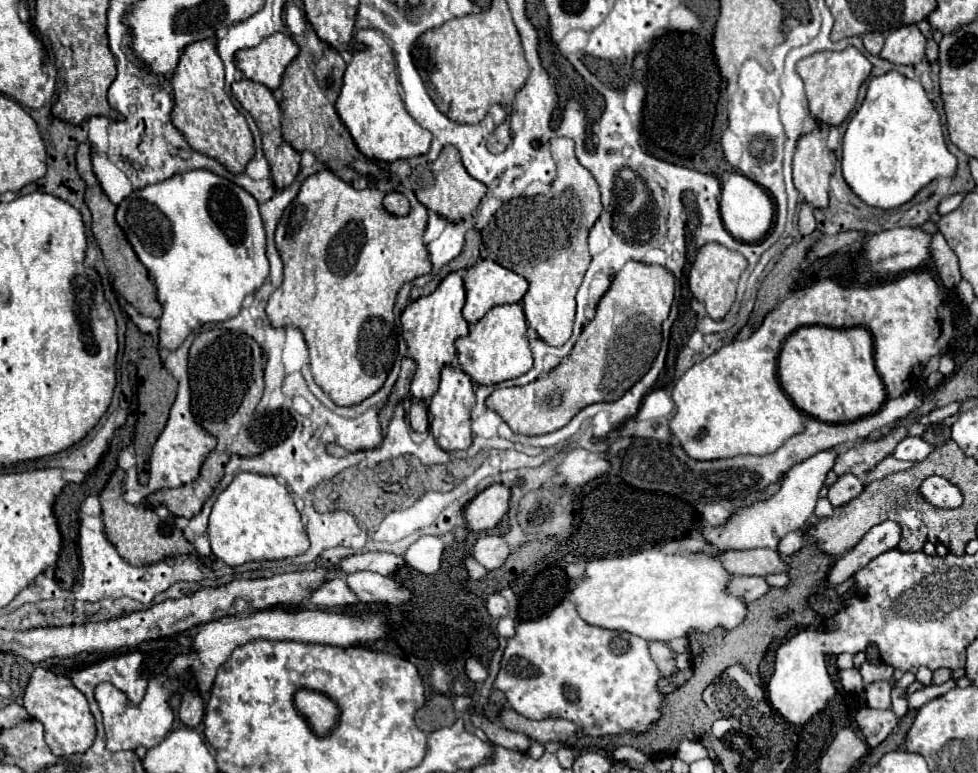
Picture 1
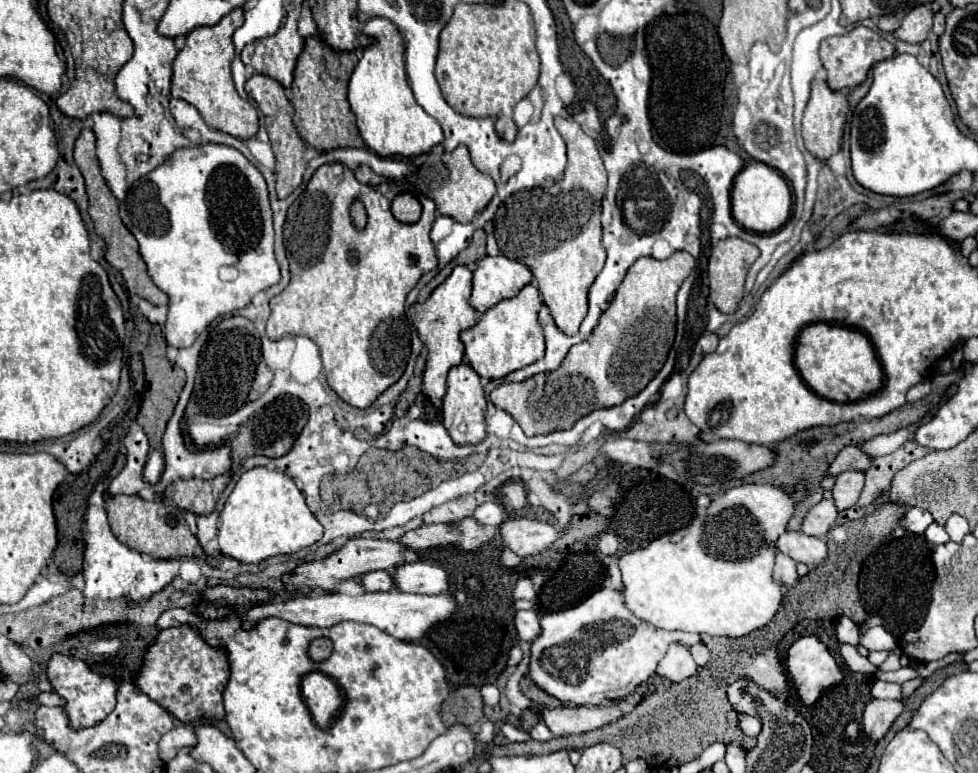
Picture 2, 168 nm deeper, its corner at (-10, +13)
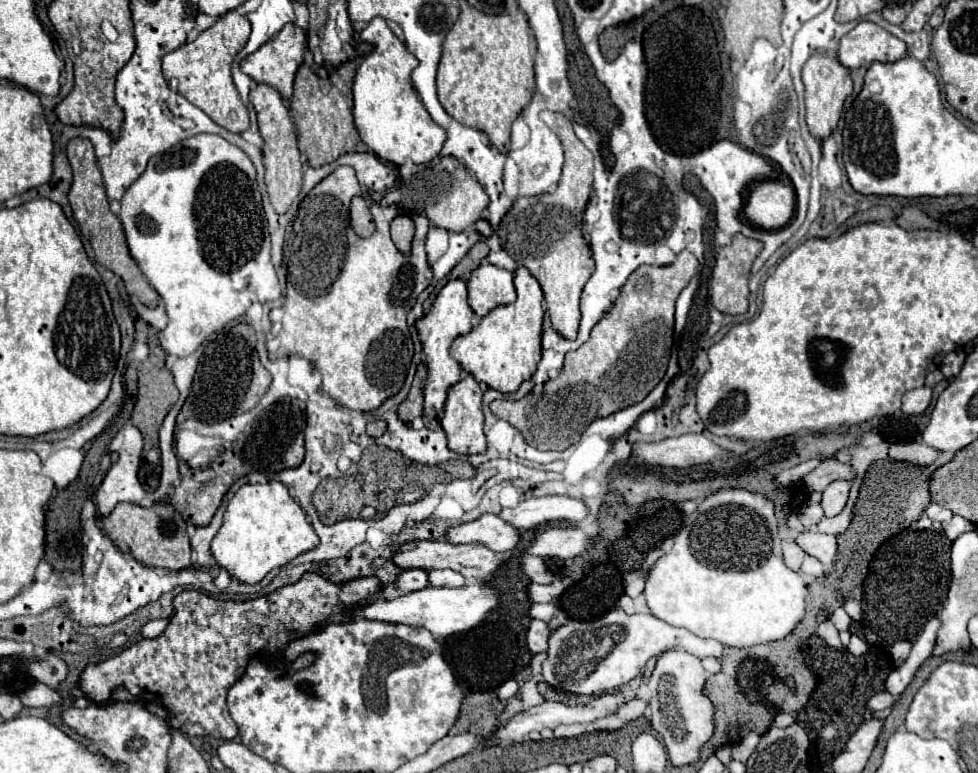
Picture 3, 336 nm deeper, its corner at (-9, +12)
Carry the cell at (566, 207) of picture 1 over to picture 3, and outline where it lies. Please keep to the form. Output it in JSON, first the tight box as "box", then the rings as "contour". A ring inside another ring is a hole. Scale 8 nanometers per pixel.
{"box":[498,114,596,340],"contour":[[[556,114],[552,130],[560,138],[566,156],[558,188],[542,196],[518,198],[504,214],[498,226],[498,236],[502,240],[502,248],[516,266],[524,266],[540,282],[554,330],[560,336],[574,340],[580,324],[580,294],[596,268],[592,248],[584,238],[584,210],[592,194],[594,156],[576,138],[572,122],[562,114]]]}

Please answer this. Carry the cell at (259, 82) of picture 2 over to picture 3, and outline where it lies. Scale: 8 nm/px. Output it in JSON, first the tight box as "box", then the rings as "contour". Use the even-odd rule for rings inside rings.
{"box":[250,84,302,214],"contour":[[[258,84],[250,92],[250,102],[258,114],[258,126],[264,138],[262,156],[264,156],[264,166],[266,166],[266,186],[268,186],[270,202],[278,214],[284,214],[302,188],[302,164],[300,164],[300,150],[296,146],[294,124],[276,88],[268,84]]]}

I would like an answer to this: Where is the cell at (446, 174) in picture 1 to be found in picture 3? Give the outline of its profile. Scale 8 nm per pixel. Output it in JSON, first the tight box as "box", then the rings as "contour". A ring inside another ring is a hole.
{"box":[428,156,490,232],"contour":[[[450,156],[440,158],[440,162],[444,164],[444,168],[450,176],[450,190],[446,194],[442,194],[440,200],[428,208],[428,220],[430,220],[430,224],[446,228],[448,232],[462,232],[462,230],[470,228],[480,218],[484,208],[488,208],[490,198],[486,194],[484,186],[468,172],[464,162],[460,162],[458,158],[450,158]]]}

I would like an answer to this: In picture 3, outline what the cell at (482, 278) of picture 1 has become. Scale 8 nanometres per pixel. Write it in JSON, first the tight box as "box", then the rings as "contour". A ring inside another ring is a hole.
{"box":[468,262,516,318],"contour":[[[482,262],[468,280],[468,304],[482,318],[492,308],[516,300],[514,272]]]}

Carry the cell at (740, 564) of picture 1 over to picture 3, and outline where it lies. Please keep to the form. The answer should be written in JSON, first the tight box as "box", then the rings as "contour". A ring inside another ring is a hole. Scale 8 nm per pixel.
{"box":[794,532,836,564],"contour":[[[802,532],[794,538],[794,542],[810,556],[820,560],[822,564],[832,564],[836,554],[836,536],[820,534],[820,532]]]}

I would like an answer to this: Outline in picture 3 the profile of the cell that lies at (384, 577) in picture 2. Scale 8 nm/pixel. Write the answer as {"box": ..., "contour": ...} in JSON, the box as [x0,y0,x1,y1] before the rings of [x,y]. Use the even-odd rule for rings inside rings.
{"box":[394,570,428,594],"contour":[[[402,570],[394,580],[394,588],[400,590],[402,594],[422,590],[426,586],[428,586],[426,584],[426,570]]]}

